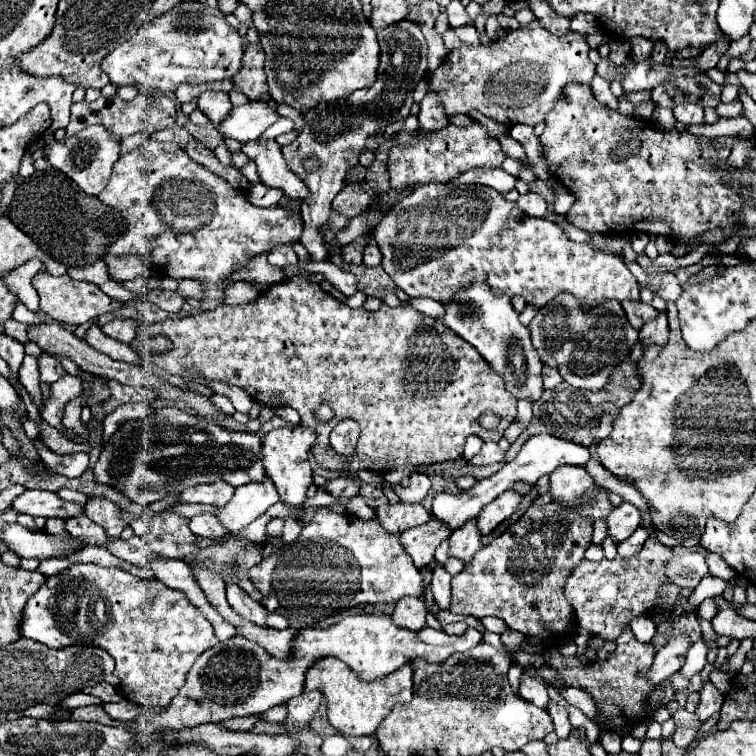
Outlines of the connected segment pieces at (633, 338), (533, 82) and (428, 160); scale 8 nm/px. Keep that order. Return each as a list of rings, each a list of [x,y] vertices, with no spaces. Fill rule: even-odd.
[[[566,293],[542,307],[528,327],[540,361],[558,369],[562,379],[572,387],[586,391],[600,391],[638,341],[638,333],[630,327],[620,303],[602,303],[598,311],[584,313],[578,307],[578,299]]]
[[[534,21],[490,45],[460,45],[450,51],[442,65],[428,75],[430,91],[440,97],[448,117],[474,109],[502,125],[508,125],[508,121],[536,125],[544,121],[566,83],[592,81],[596,67],[588,59],[588,51],[590,47],[584,35],[568,33],[556,37]]]
[[[482,123],[468,127],[448,125],[434,133],[424,133],[416,147],[394,147],[388,159],[390,187],[402,189],[406,185],[418,183],[446,183],[472,167],[501,167],[506,155],[500,149],[498,139],[488,135],[488,129]]]

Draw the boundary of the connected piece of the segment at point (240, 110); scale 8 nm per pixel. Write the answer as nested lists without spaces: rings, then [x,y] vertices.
[[[250,101],[246,105],[232,107],[216,129],[220,135],[224,135],[224,139],[248,143],[256,141],[272,123],[278,121],[278,117],[280,115],[276,115],[276,111],[268,107],[268,103]]]

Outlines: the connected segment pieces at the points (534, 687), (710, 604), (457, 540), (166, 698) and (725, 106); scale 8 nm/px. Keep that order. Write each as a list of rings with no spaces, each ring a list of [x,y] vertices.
[[[526,673],[520,677],[520,695],[522,695],[522,699],[534,703],[536,707],[546,707],[548,705],[548,691],[546,691],[544,681],[532,679]]]
[[[704,599],[702,603],[700,603],[700,607],[698,607],[698,611],[696,611],[696,617],[698,619],[712,619],[716,615],[716,605],[714,605],[714,601],[712,599]]]
[[[472,519],[470,523],[464,523],[458,531],[454,531],[448,537],[448,543],[450,543],[448,555],[460,559],[462,563],[468,563],[474,557],[474,553],[482,547],[480,539],[482,535],[478,535],[478,529],[474,527],[474,519]]]
[[[94,563],[72,565],[66,571],[48,577],[38,593],[30,597],[20,631],[24,637],[44,643],[50,649],[90,643],[108,651],[116,661],[114,675],[118,675],[120,689],[124,691],[126,699],[142,707],[168,707],[182,689],[186,673],[198,655],[218,643],[214,627],[186,599],[186,595],[182,595],[182,591],[168,589],[160,581],[144,581],[122,569],[102,569]]]
[[[734,101],[734,103],[720,103],[716,107],[716,113],[720,117],[736,117],[736,115],[742,115],[742,103],[740,101]]]

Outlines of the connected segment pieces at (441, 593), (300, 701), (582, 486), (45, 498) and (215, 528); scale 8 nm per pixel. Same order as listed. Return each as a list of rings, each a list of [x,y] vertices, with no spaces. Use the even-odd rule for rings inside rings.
[[[438,565],[432,573],[432,593],[440,609],[450,609],[450,579],[450,573],[442,565]]]
[[[304,691],[302,695],[288,701],[288,719],[286,727],[300,731],[316,713],[322,695],[318,691]]]
[[[558,467],[550,475],[550,497],[554,503],[576,509],[582,517],[596,521],[606,518],[612,503],[606,489],[596,489],[594,477],[584,467]]]
[[[24,491],[22,495],[18,495],[12,503],[12,507],[18,513],[28,513],[32,517],[60,517],[60,519],[68,519],[68,517],[76,517],[82,515],[84,509],[74,505],[74,503],[66,503],[62,499],[58,499],[56,493],[50,491]]]
[[[196,515],[196,517],[192,517],[190,519],[190,531],[196,537],[210,539],[210,541],[230,537],[230,531],[214,515]]]

